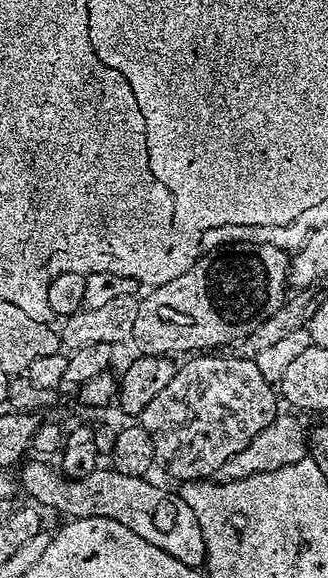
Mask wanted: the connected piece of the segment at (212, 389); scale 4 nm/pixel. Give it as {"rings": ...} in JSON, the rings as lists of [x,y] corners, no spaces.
{"rings":[[[194,355],[183,360],[186,362],[183,365],[181,362],[174,370],[172,383],[168,383],[168,387],[164,387],[164,391],[160,391],[160,395],[156,395],[140,414],[142,430],[152,441],[154,465],[168,476],[175,477],[178,483],[202,483],[213,478],[228,459],[244,451],[244,447],[280,413],[275,386],[260,375],[253,359],[216,356],[220,355]]]}

